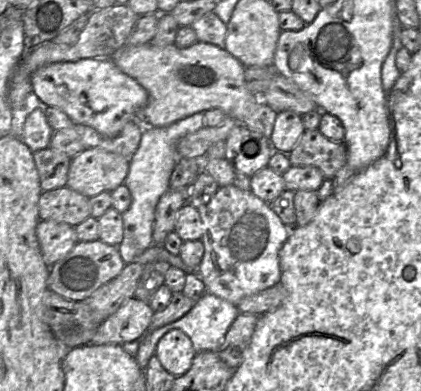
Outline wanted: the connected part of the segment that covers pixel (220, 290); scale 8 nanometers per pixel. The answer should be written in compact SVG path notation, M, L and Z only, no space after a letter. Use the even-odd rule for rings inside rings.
M234 184L219 187L211 200L197 208L203 222L203 235L200 239L204 253L197 274L205 284L206 292L237 303L244 297L258 293L280 282L280 251L287 241L291 228L286 226L267 203L251 190L242 190Z

